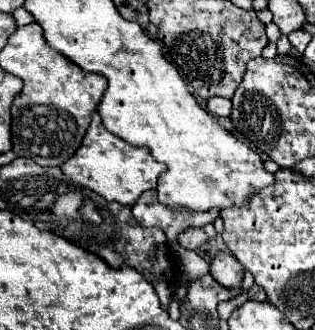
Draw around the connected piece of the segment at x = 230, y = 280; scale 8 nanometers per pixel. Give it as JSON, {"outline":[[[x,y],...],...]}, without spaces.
{"outline":[[[217,253],[211,259],[211,275],[225,289],[235,289],[235,291],[241,289],[243,267],[241,263],[237,263],[237,259],[233,259],[227,253]]]}

